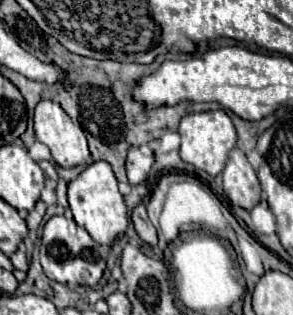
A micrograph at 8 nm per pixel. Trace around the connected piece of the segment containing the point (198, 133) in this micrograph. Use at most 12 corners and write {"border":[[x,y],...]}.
{"border":[[223,110],[187,114],[181,158],[211,176],[237,142]]}

